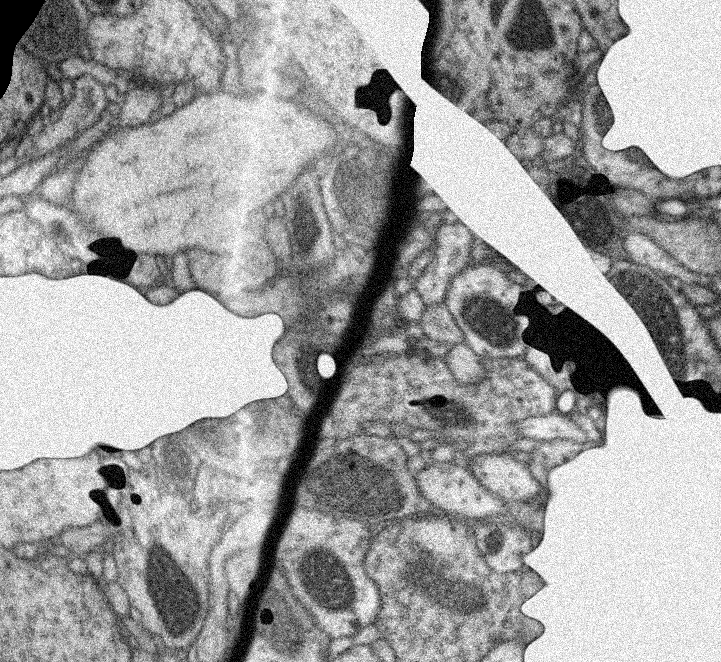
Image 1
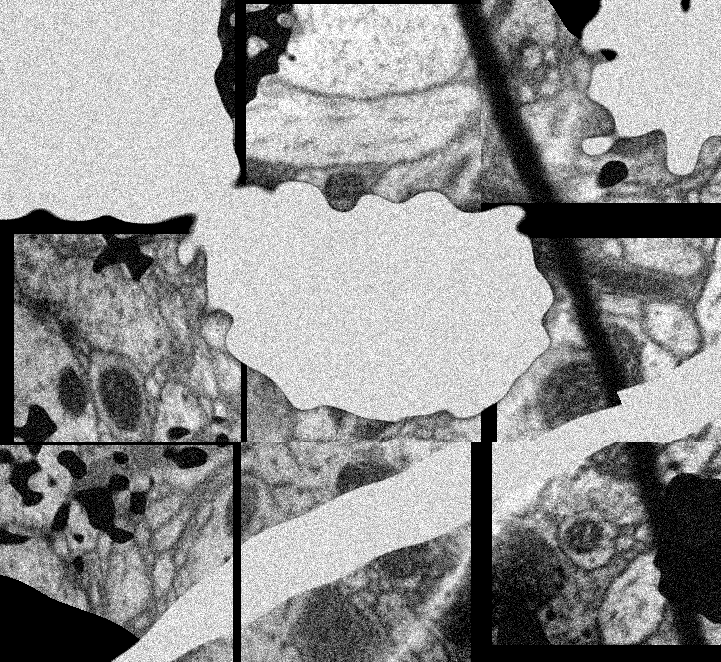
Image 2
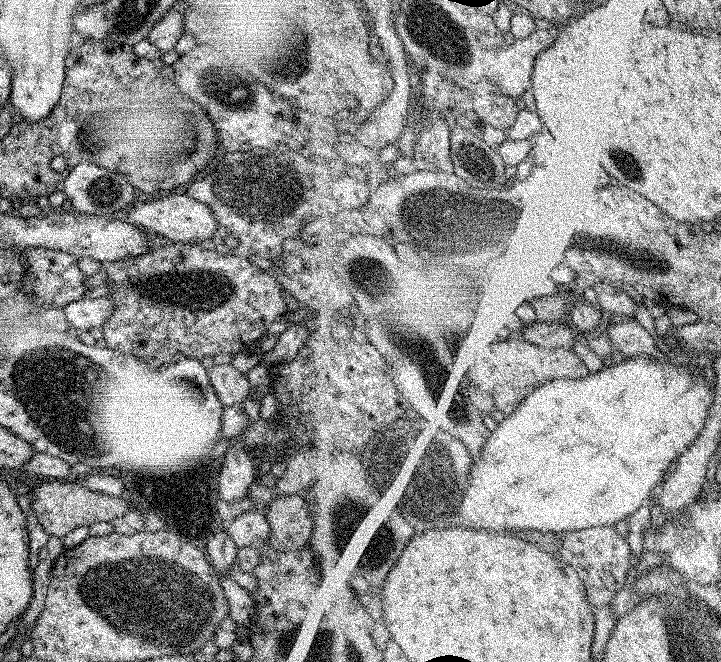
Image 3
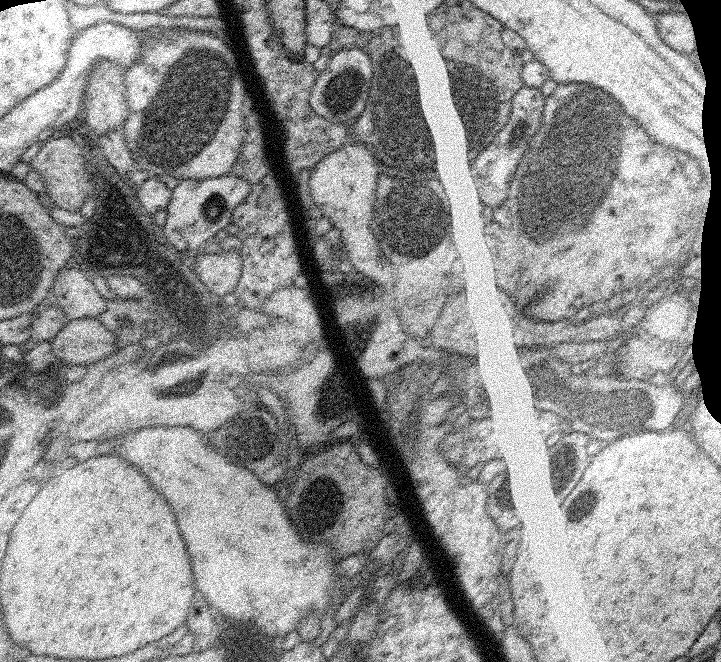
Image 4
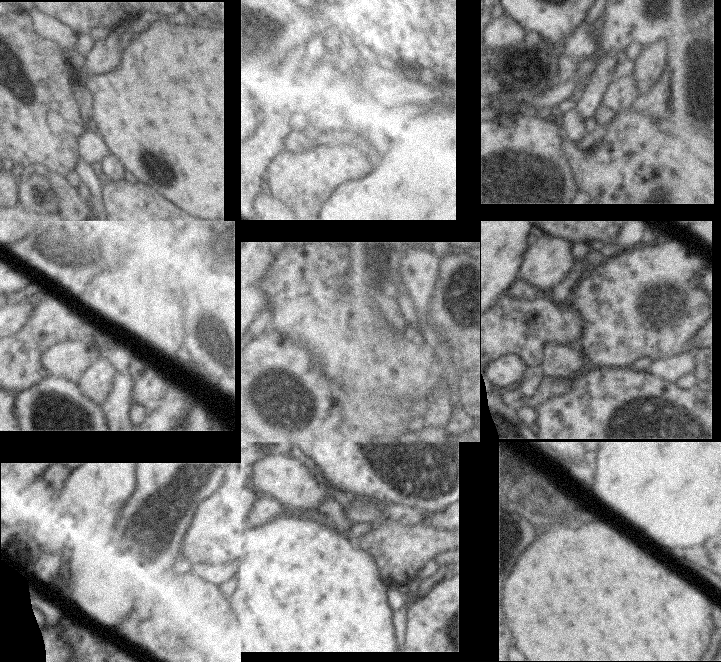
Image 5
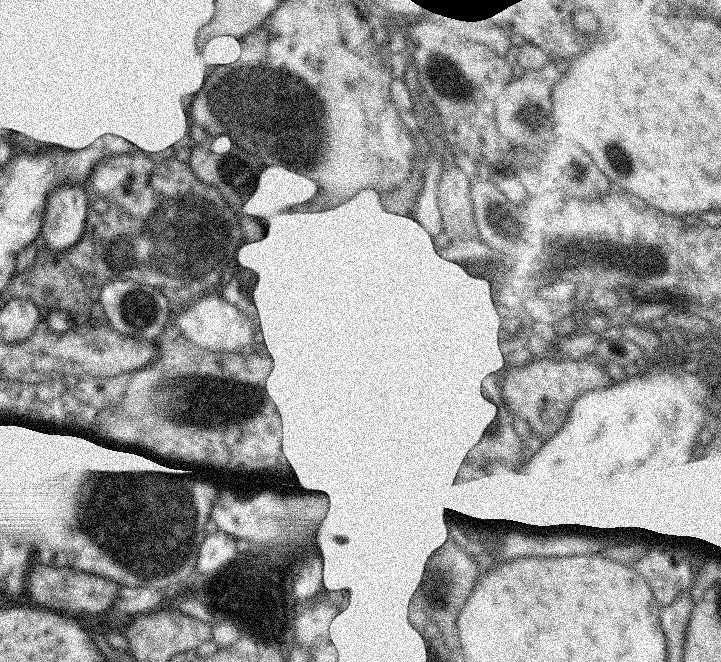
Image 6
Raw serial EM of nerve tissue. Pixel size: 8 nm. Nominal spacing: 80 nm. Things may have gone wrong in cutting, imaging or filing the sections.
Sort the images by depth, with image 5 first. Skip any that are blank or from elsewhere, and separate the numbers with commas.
5, 1, 3, 6, 4, 2

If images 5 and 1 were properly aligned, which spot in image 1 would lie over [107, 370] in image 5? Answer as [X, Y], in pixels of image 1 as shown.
[429, 341]

